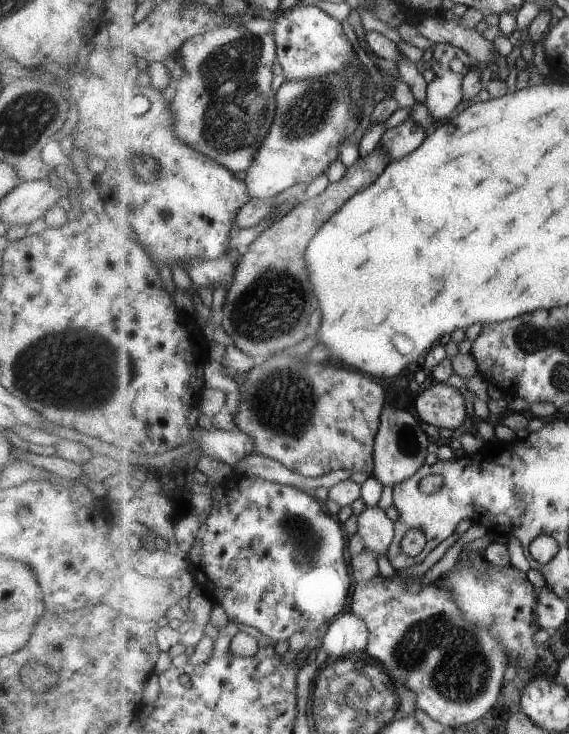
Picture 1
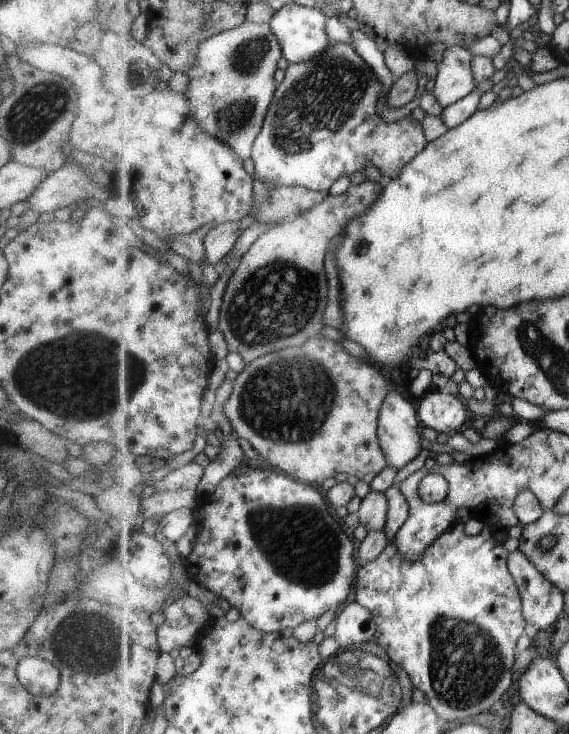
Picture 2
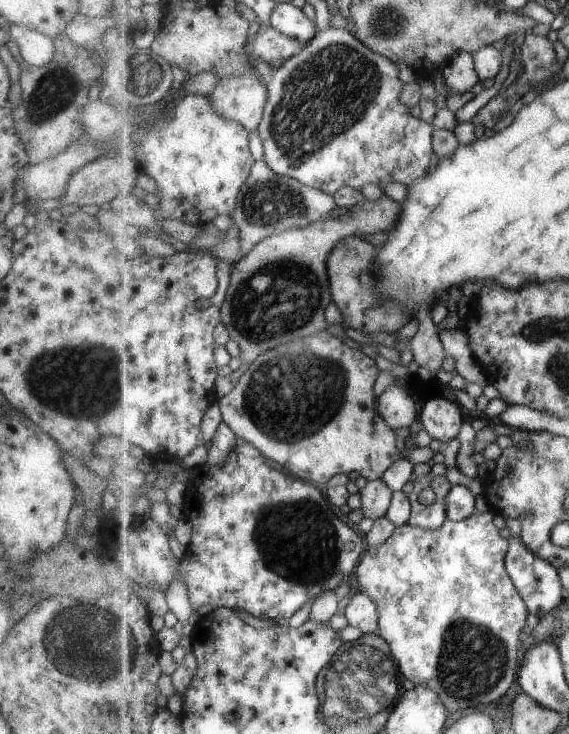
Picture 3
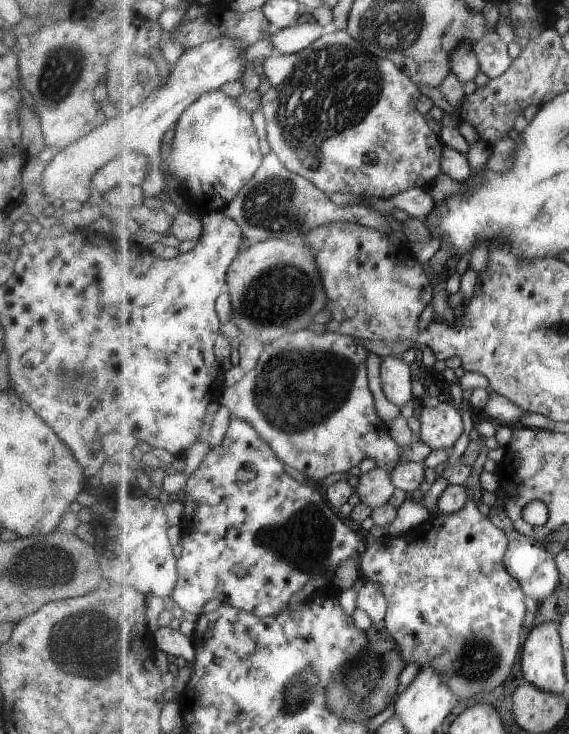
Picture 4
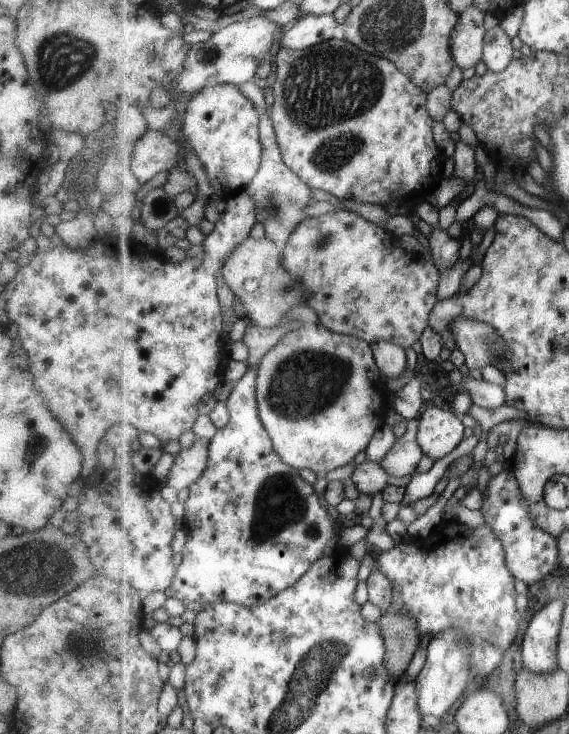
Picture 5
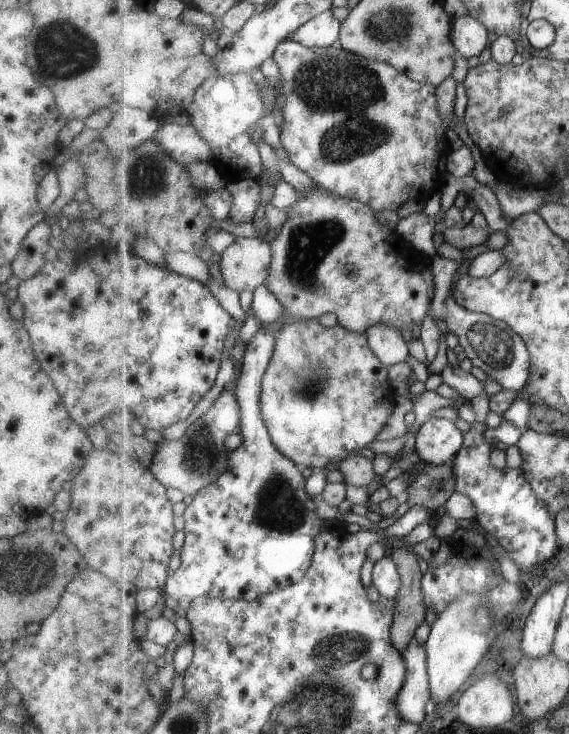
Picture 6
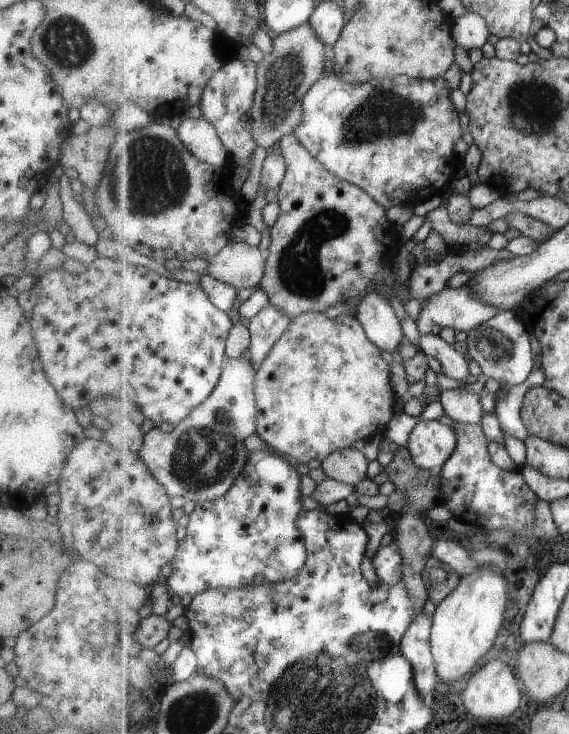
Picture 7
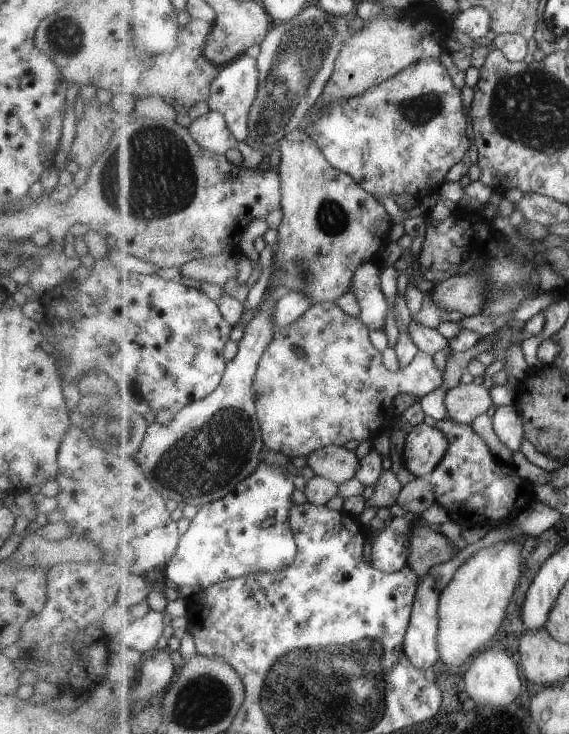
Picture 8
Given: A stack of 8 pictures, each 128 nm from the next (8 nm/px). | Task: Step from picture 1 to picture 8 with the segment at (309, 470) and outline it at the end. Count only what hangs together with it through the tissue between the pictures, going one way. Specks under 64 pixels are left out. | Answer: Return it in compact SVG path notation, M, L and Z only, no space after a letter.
M330 301L329 303L322 303L319 305L312 305L301 318L296 322L293 322L290 326L279 330L274 334L273 343L267 348L261 363L255 380L256 389L256 403L258 406L258 420L262 427L262 436L266 447L270 450L282 452L284 455L292 458L297 456L307 457L309 454L314 454L315 450L321 448L321 446L328 445L340 445L344 446L349 440L359 441L372 441L374 437L381 432L390 431L393 424L396 422L397 414L395 414L395 396L400 394L399 392L417 392L419 396L423 394L425 397L430 394L434 389L444 382L444 374L437 370L437 366L433 364L433 356L427 352L420 351L417 357L403 370L387 369L387 366L383 364L383 354L373 346L371 338L369 338L370 328L362 322L361 318L353 316L347 316L346 312L338 306L337 302Z

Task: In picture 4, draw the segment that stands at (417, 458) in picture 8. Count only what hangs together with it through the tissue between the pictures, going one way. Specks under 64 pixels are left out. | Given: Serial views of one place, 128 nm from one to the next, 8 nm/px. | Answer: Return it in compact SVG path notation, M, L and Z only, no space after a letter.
M447 402L436 406L425 407L420 412L422 420L421 440L435 450L447 452L457 445L457 440L463 436L463 420L466 409L455 408Z

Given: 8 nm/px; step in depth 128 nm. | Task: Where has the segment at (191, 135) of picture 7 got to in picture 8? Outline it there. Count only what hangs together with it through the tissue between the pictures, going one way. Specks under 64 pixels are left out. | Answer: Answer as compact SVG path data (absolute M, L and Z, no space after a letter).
M209 111L197 118L189 130L195 142L212 154L225 155L229 150L237 149L238 140L218 111Z

